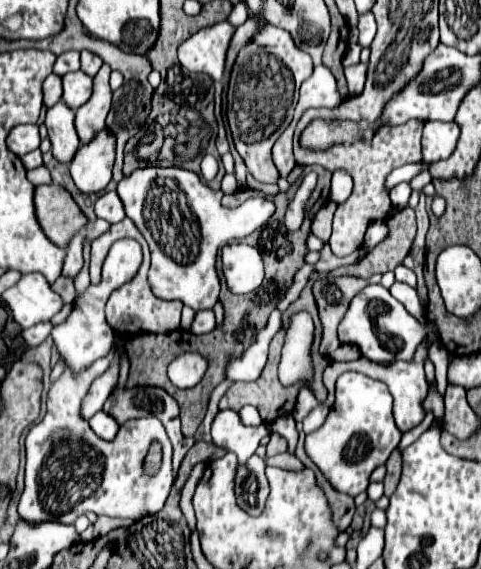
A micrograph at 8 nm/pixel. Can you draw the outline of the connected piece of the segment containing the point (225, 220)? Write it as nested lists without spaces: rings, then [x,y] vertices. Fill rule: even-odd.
[[[180,167],[136,169],[118,183],[116,191],[124,203],[126,215],[150,245],[152,265],[148,279],[152,293],[160,299],[180,299],[194,311],[212,309],[218,301],[218,249],[264,227],[276,209],[274,203],[264,197],[252,197],[238,209],[226,209],[220,203],[222,191],[210,189],[196,173]],[[176,223],[186,225],[176,227]]]

